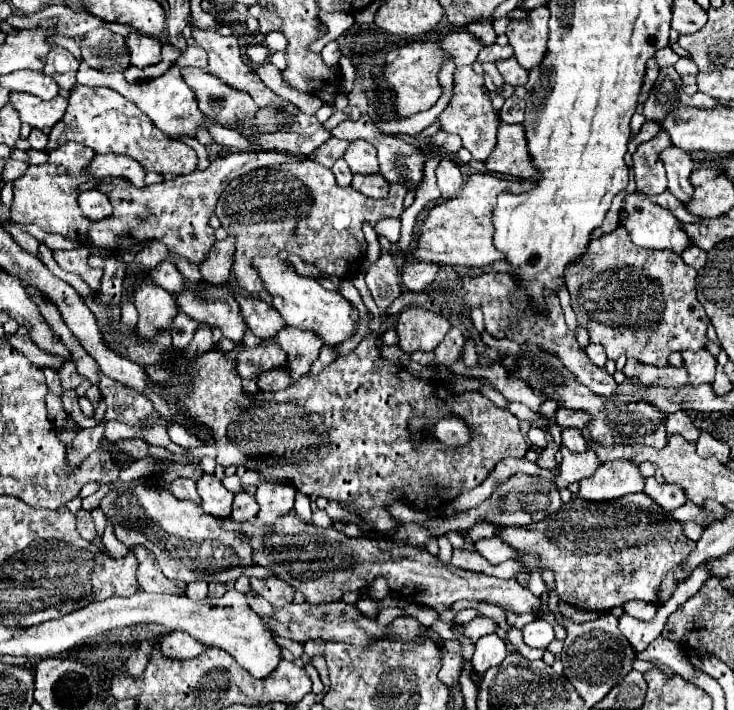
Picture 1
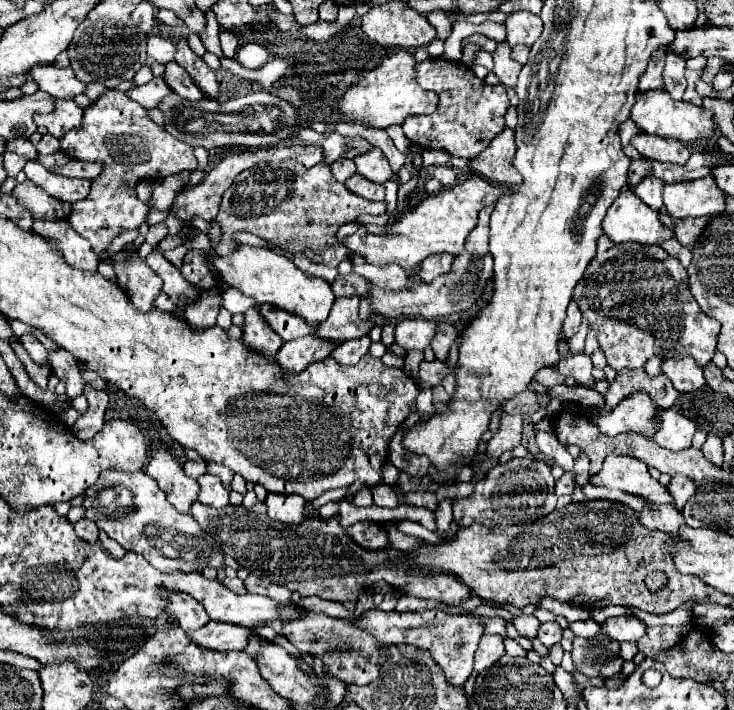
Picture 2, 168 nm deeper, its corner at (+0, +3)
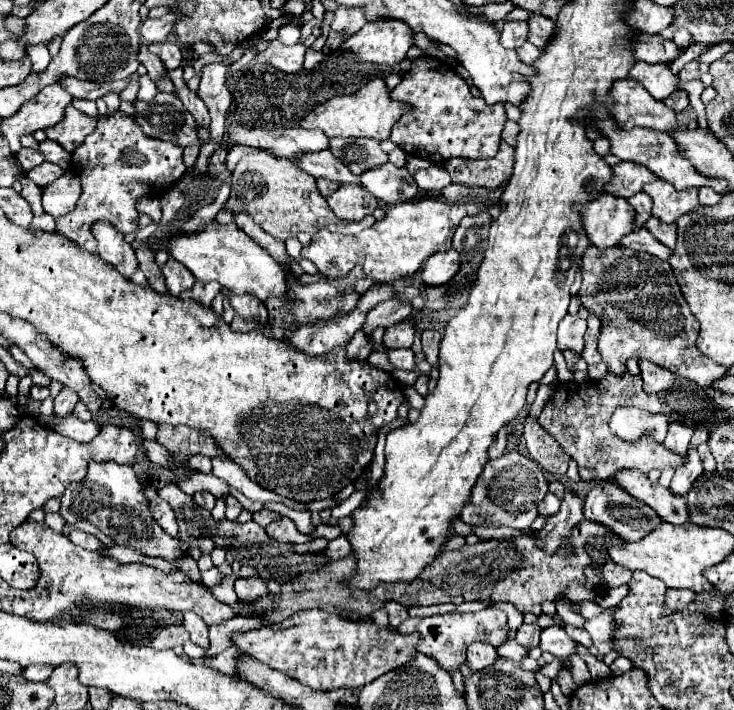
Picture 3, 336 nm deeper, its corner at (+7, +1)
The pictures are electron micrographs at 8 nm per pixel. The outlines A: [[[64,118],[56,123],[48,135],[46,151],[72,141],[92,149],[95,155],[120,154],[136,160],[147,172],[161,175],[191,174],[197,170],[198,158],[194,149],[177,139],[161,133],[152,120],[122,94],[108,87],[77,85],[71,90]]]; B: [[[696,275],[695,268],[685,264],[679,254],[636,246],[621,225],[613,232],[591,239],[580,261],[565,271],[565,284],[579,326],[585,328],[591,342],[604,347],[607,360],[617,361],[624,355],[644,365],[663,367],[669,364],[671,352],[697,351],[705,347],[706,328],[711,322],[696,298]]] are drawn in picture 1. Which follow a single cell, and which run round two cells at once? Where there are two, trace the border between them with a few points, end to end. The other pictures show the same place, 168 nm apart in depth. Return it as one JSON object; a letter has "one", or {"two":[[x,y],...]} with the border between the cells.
{"A":"one","B":"one"}

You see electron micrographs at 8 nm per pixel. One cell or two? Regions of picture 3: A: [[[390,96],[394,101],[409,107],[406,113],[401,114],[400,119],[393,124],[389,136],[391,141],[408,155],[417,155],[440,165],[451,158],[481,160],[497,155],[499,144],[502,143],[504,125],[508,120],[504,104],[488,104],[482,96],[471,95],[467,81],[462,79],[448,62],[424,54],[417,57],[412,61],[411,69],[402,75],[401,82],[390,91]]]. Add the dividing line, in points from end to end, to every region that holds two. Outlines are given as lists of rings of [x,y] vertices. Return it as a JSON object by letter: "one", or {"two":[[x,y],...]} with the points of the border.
{"A":"one"}

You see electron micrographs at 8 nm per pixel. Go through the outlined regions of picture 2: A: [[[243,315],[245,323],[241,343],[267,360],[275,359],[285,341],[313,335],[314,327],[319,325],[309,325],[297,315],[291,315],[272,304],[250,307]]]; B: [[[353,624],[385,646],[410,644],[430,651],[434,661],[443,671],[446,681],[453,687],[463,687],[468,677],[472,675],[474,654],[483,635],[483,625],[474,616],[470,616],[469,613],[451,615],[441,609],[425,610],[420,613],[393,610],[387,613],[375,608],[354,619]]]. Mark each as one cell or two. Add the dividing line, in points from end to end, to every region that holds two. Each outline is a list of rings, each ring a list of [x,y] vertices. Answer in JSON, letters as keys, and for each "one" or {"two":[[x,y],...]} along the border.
{"A":{"two":[[258,307],[260,316],[284,341]]},"B":"one"}

